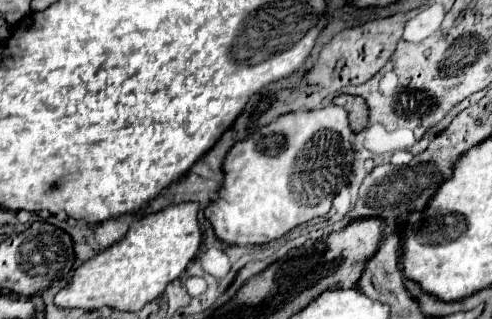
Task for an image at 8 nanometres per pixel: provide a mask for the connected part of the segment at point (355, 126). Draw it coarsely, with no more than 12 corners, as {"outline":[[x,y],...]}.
{"outline":[[337,95],[335,105],[349,113],[349,127],[359,133],[367,127],[367,105],[353,95]]}

